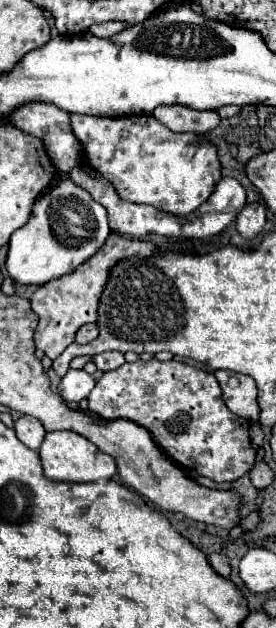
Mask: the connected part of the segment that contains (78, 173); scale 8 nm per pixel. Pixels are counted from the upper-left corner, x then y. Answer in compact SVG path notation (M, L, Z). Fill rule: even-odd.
M76 167L70 171L70 175L72 175L74 183L80 183L84 189L88 189L92 199L96 199L100 205L104 205L104 209L108 211L110 229L116 233L122 233L122 235L132 235L132 237L144 237L148 233L166 235L166 237L194 237L194 239L212 237L212 235L218 235L222 229L226 229L236 219L240 209L246 205L246 191L234 177L222 177L216 183L208 201L204 201L196 211L192 211L188 215L170 215L152 205L136 205L136 203L122 201L116 195L116 189L106 179L102 179L102 175L92 171L90 167Z

